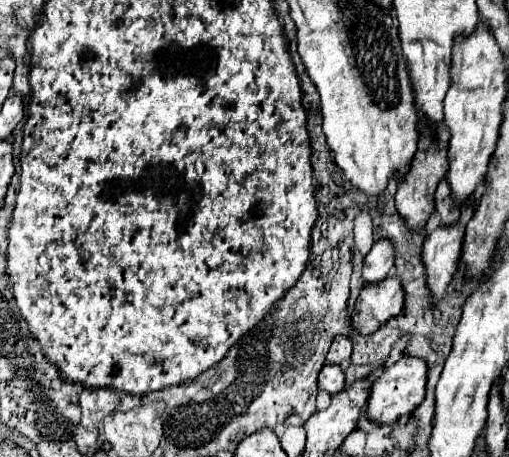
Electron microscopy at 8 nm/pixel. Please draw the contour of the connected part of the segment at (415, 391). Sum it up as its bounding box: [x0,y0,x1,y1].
[367,357,427,423]

